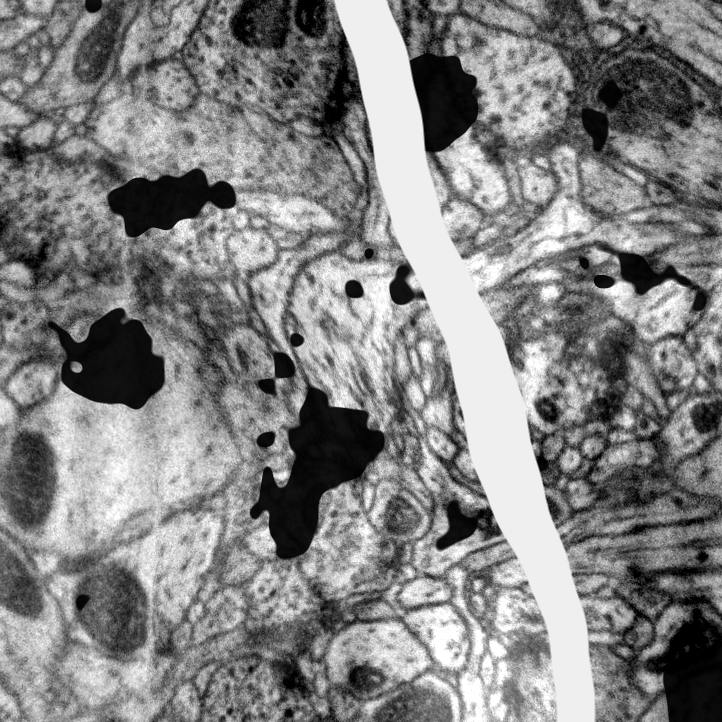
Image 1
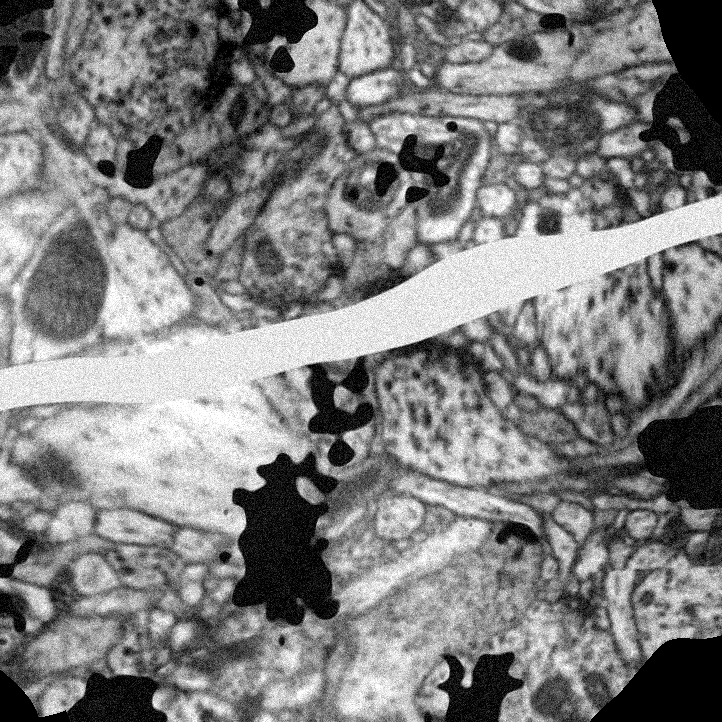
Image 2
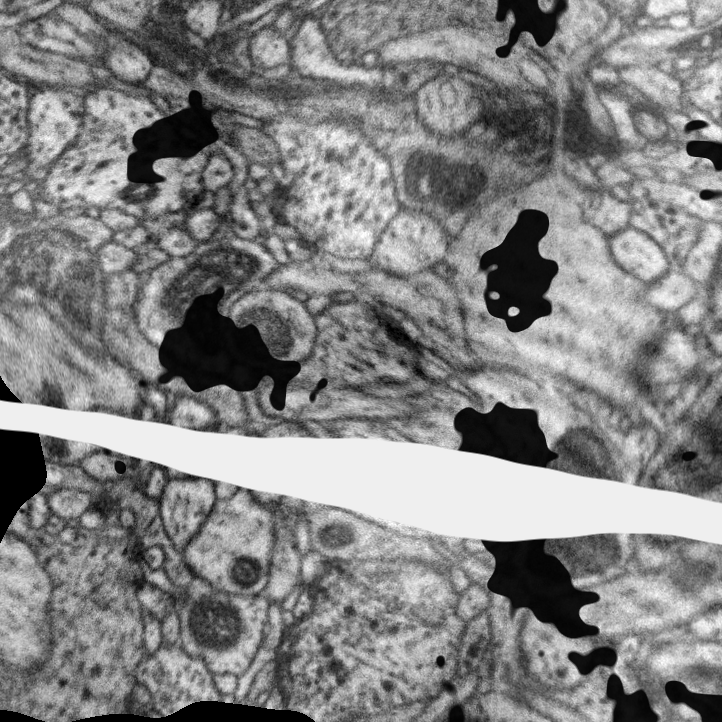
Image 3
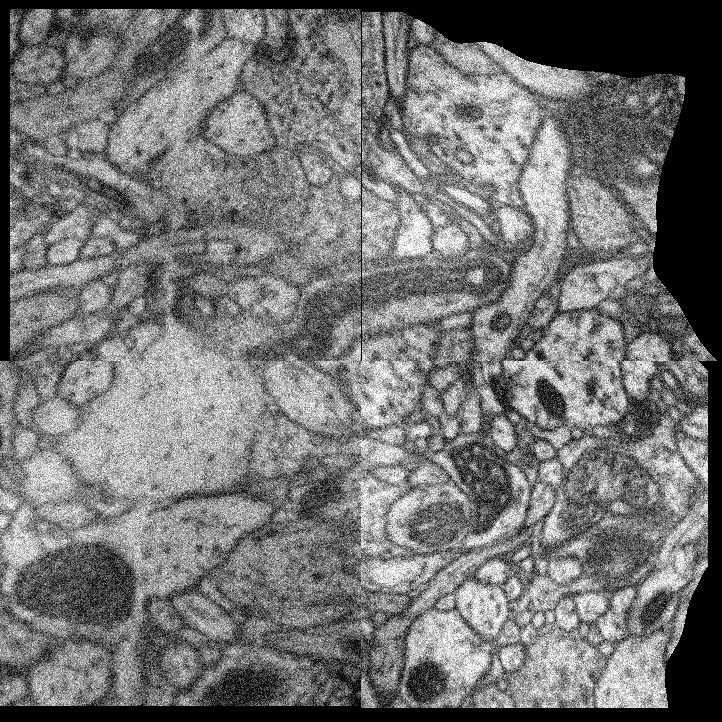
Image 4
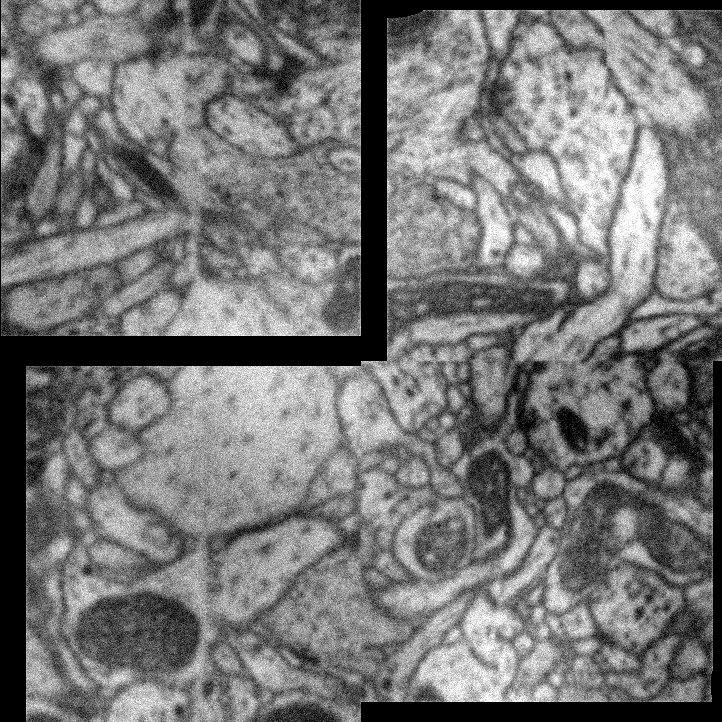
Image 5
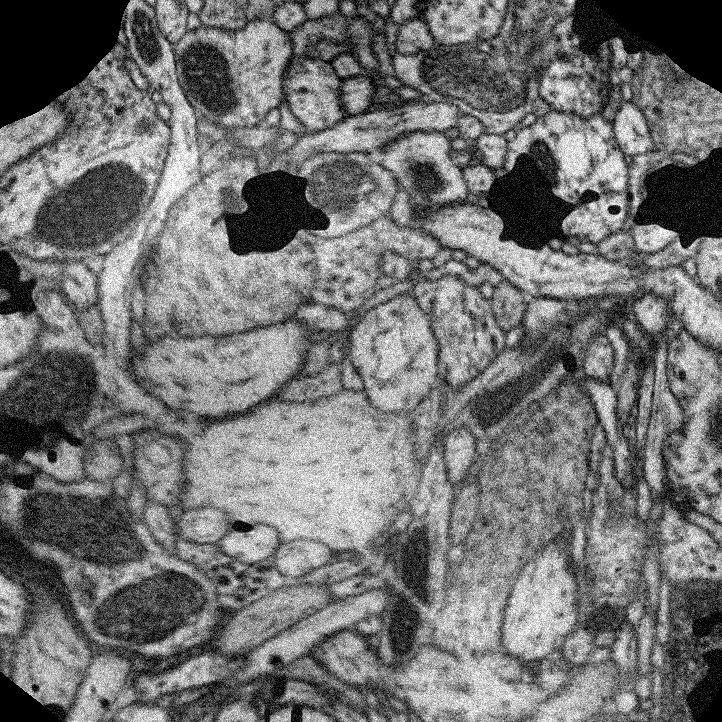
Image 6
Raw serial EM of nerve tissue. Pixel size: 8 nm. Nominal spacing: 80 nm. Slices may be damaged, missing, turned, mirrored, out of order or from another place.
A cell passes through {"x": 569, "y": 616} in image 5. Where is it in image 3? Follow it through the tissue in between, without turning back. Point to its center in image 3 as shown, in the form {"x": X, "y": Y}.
{"x": 105, "y": 469}

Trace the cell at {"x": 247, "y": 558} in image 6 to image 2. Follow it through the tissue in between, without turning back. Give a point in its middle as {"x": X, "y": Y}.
{"x": 123, "y": 526}

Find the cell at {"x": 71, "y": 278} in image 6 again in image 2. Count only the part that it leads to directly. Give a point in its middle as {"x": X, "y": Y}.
{"x": 101, "y": 147}

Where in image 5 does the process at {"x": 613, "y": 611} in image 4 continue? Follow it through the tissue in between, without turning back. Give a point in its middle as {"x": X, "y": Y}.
{"x": 656, "y": 663}

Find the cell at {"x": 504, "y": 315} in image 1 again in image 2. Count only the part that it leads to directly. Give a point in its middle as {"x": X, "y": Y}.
{"x": 548, "y": 427}

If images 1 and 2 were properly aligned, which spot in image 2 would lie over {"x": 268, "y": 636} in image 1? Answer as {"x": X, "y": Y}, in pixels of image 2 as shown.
{"x": 203, "y": 132}

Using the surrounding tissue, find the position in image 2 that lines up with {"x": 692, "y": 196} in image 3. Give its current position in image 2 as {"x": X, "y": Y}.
{"x": 136, "y": 606}

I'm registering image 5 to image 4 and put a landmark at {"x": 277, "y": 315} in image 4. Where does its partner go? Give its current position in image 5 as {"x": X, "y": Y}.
{"x": 314, "y": 278}

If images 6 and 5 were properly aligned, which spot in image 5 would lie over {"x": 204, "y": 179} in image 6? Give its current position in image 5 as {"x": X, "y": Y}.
{"x": 363, "y": 651}

